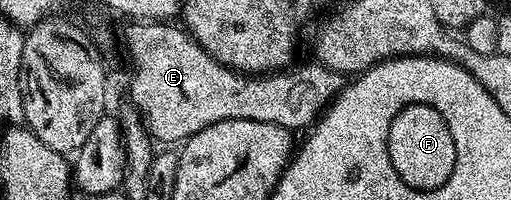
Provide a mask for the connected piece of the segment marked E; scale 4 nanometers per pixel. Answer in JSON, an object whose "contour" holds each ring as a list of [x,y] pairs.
{"contour":[[[133,21],[129,25],[125,31],[125,51],[129,54],[130,65],[133,66],[133,76],[129,79],[127,99],[141,114],[141,120],[145,122],[151,139],[161,145],[180,144],[195,133],[207,129],[207,125],[215,125],[216,122],[228,119],[270,122],[271,125],[290,129],[305,126],[308,128],[345,88],[347,82],[342,72],[332,71],[316,61],[310,61],[306,67],[294,66],[288,73],[256,75],[234,71],[232,67],[225,67],[219,61],[215,61],[215,57],[208,55],[188,31],[180,26],[172,27],[172,22]]]}

